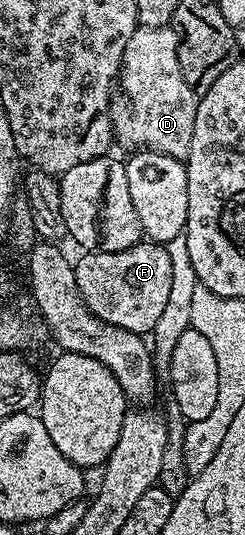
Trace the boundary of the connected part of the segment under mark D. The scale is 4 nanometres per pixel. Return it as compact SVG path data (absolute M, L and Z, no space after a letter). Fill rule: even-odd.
M174 26L136 27L129 45L125 45L123 69L117 84L117 94L111 105L111 130L116 144L130 149L160 151L175 159L186 160L193 141L193 121L197 117L197 92L185 81L177 57L179 35Z

